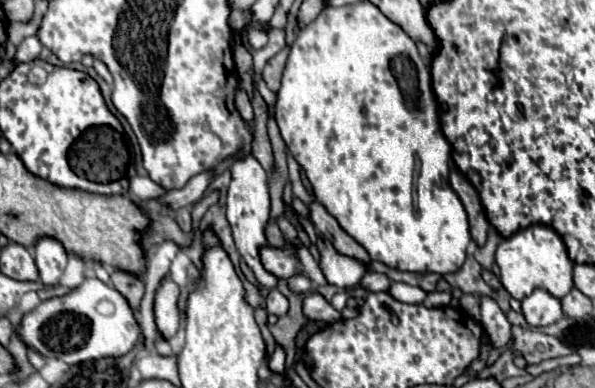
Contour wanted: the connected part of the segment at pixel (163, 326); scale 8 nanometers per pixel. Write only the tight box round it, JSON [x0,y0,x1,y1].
[154,277,182,337]

